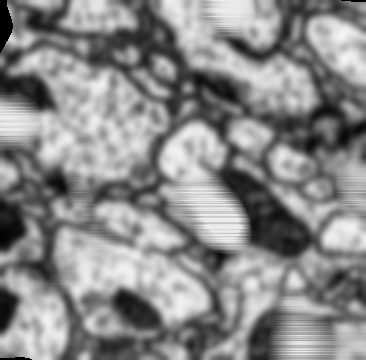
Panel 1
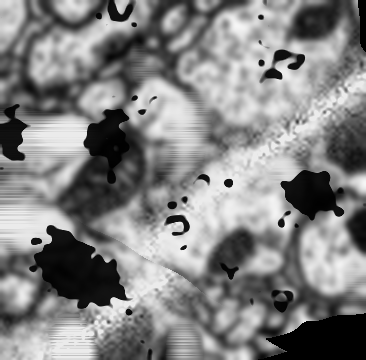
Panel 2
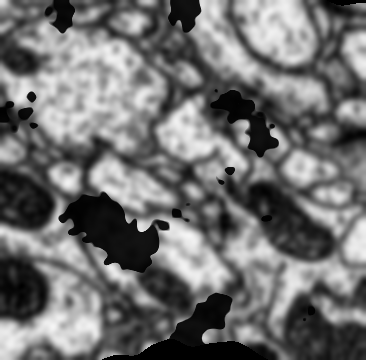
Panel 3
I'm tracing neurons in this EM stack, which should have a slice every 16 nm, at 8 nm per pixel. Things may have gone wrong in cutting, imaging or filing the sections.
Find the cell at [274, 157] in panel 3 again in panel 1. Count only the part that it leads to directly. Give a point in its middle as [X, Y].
[246, 135]

